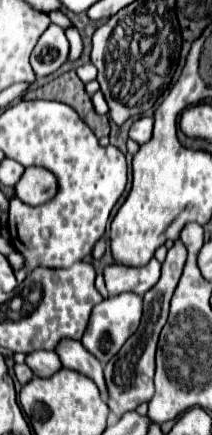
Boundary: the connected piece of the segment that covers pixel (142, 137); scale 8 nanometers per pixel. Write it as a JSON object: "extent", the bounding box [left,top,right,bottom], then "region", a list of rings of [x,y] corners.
{"extent":[130,116,154,144],"region":[[[144,116],[140,120],[136,120],[130,128],[130,138],[138,144],[144,144],[150,140],[152,136],[152,124],[154,124],[154,118],[152,116]]]}

